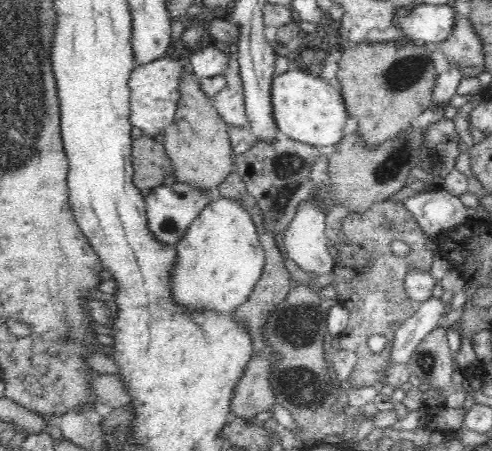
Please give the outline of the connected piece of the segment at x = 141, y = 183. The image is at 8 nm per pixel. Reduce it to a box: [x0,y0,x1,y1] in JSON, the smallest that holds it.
[131,135,173,189]

